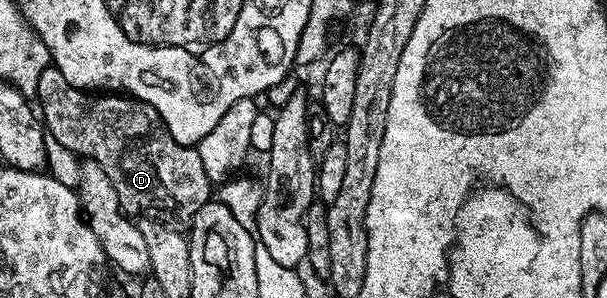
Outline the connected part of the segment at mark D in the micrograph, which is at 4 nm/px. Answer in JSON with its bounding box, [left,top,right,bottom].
[37,66,213,218]

